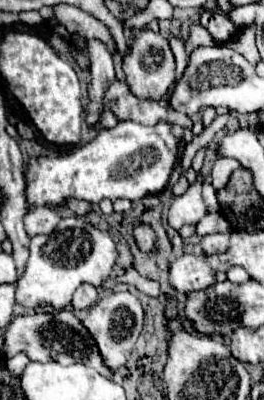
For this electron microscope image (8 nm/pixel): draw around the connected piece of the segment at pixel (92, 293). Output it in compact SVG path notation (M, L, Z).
M82 284L76 292L74 292L74 298L72 298L72 306L74 310L84 310L84 308L90 308L98 302L100 298L100 292L96 286L92 284Z

